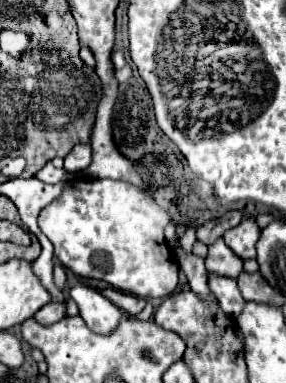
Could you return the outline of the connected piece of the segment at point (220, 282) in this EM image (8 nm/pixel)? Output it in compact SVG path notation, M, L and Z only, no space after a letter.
M209 275L209 287L213 287L213 293L217 295L223 313L233 321L237 321L237 317L243 313L245 307L245 299L237 287L237 281L219 275Z

